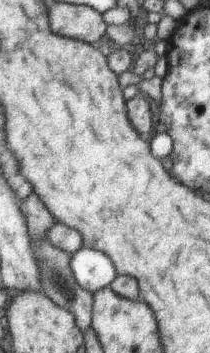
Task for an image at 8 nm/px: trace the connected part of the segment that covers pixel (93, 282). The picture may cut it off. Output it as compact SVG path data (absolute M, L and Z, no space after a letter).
M82 247L71 255L70 270L85 291L94 294L113 283L115 267L101 251Z

